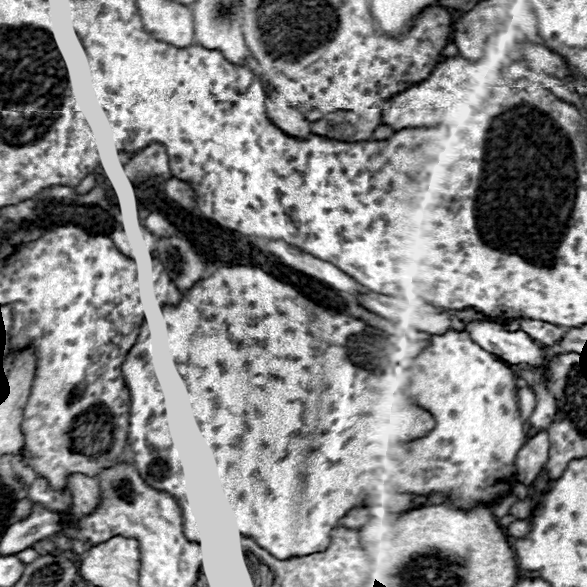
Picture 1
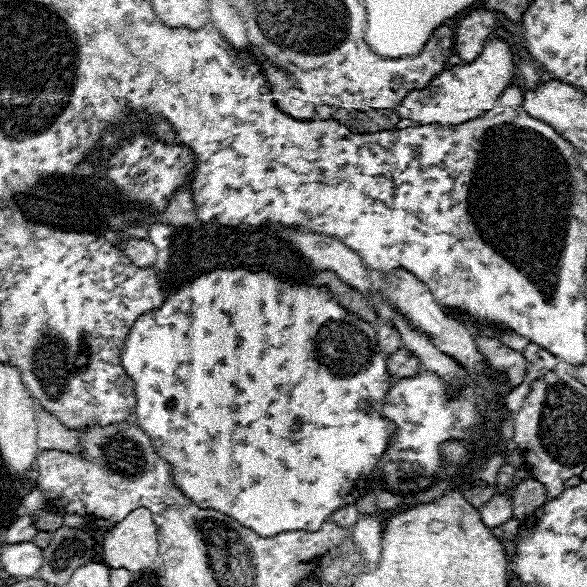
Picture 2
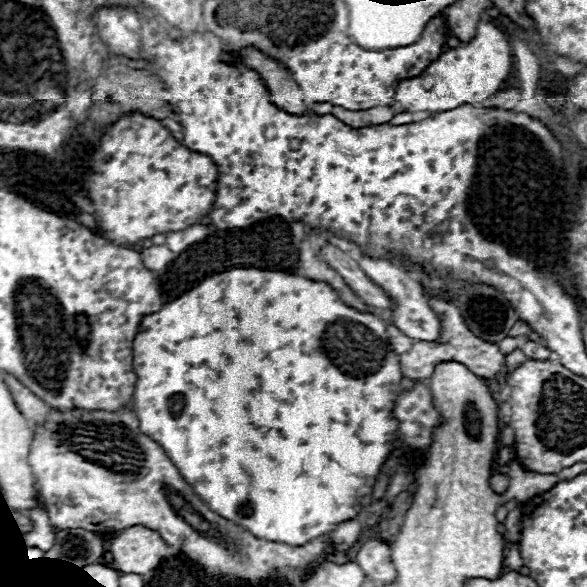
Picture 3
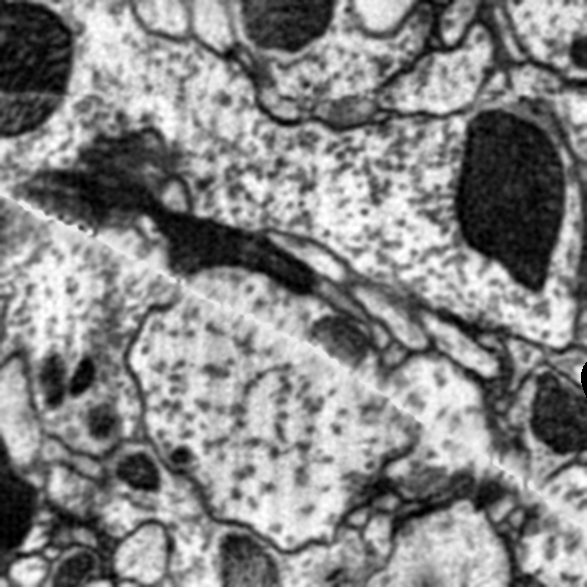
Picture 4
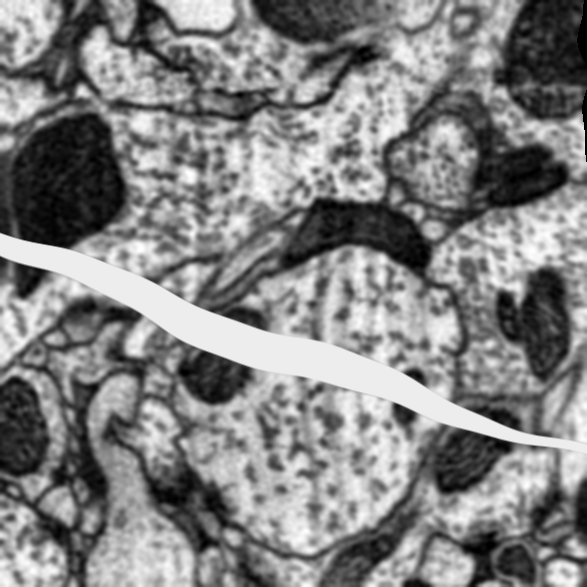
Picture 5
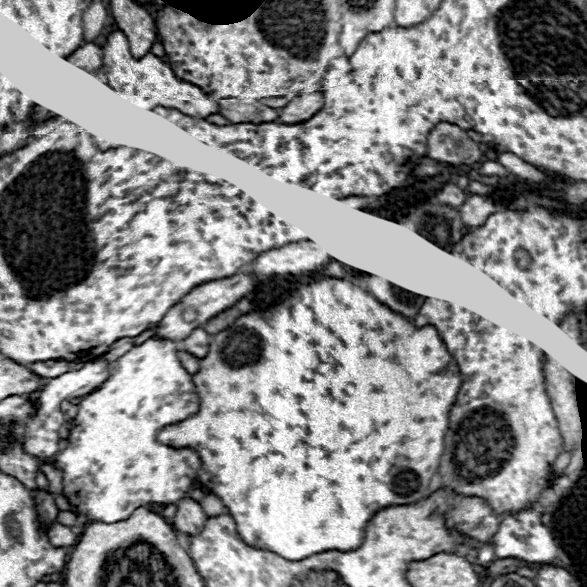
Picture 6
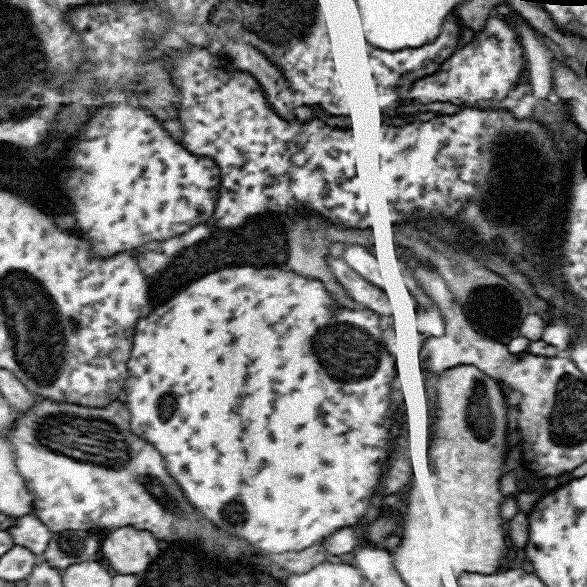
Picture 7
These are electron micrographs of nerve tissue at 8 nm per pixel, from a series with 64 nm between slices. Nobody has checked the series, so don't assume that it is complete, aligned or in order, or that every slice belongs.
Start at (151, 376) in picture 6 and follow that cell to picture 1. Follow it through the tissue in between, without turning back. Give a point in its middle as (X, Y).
(474, 442)

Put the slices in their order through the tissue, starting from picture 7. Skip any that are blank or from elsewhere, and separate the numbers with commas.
7, 3, 5, 2, 4, 1, 6

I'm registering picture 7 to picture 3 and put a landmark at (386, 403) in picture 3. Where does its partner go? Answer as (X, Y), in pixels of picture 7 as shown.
(378, 405)

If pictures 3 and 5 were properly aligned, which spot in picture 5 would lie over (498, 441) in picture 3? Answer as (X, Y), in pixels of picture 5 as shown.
(83, 458)

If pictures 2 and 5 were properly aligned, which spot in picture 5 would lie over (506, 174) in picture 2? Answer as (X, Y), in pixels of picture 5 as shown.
(80, 166)

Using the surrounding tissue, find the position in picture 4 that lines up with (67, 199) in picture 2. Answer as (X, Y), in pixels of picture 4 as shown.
(58, 188)

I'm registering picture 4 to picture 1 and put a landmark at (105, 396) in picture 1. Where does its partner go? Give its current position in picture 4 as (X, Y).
(109, 386)

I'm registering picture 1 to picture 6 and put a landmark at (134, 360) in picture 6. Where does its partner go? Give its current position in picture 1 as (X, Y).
(463, 334)

